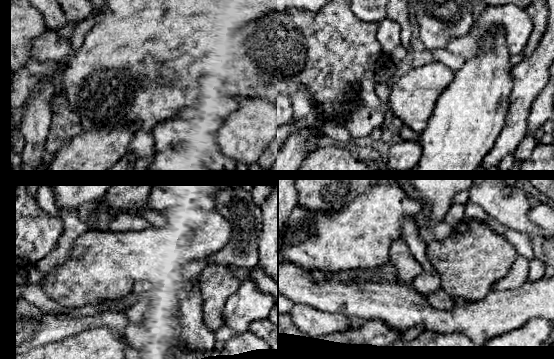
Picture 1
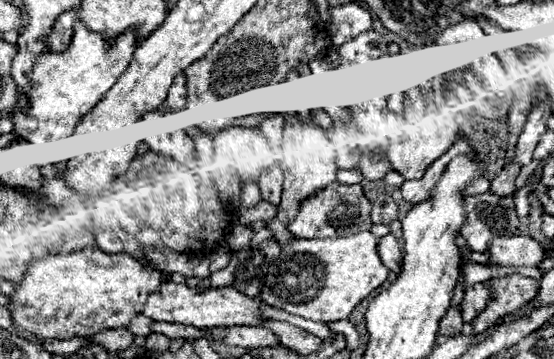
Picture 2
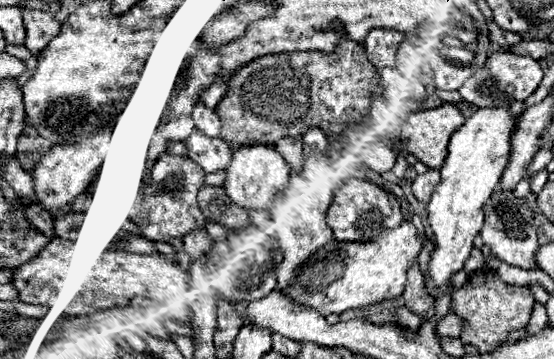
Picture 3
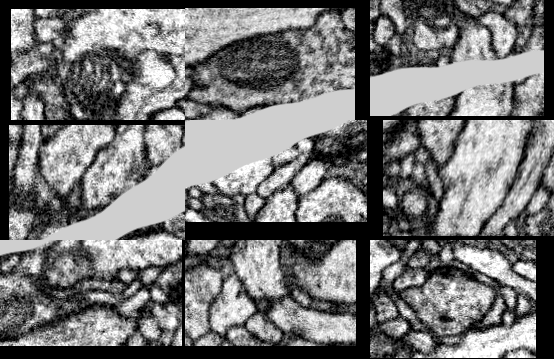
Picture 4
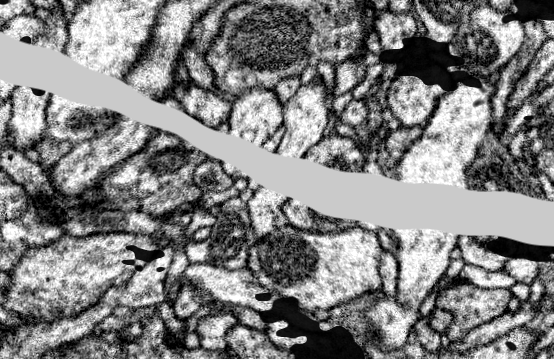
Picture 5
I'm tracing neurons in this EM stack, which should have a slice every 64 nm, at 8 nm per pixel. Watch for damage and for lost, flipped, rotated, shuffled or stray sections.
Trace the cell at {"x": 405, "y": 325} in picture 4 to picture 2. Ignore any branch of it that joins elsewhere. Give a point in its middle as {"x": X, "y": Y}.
{"x": 477, "y": 296}

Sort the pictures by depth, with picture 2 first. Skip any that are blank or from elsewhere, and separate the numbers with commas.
2, 5, 3, 1, 4

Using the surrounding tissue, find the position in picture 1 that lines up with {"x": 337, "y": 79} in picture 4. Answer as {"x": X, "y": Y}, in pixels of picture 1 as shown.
{"x": 354, "y": 71}

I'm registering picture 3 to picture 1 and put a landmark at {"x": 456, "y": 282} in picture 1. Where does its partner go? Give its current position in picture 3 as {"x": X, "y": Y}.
{"x": 473, "y": 331}

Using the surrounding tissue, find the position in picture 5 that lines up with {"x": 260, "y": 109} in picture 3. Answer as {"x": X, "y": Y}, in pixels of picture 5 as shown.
{"x": 257, "y": 58}

